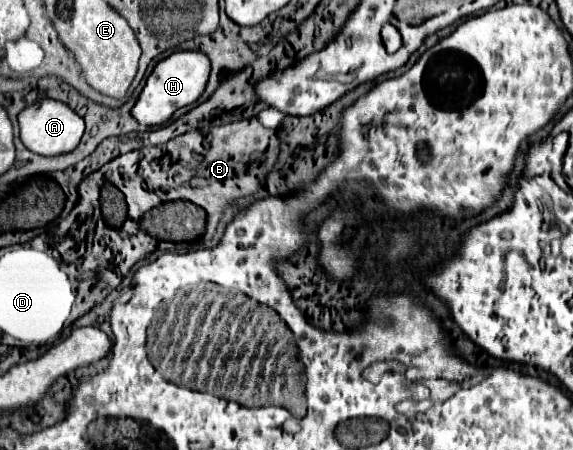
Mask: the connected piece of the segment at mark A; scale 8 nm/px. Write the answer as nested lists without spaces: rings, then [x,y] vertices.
[[[42,99],[22,109],[18,115],[22,143],[38,155],[60,155],[78,147],[84,133],[84,119],[66,103],[56,99]]]

